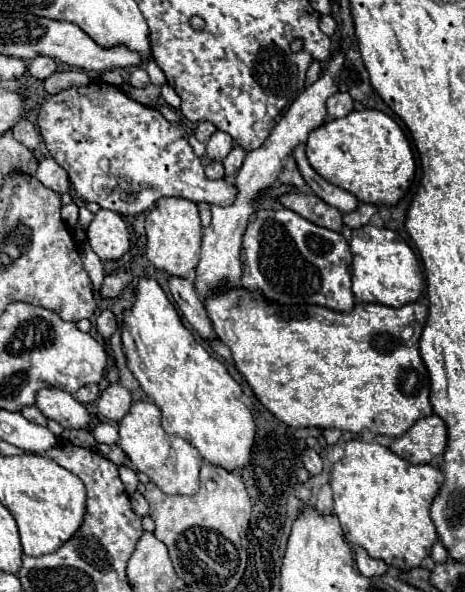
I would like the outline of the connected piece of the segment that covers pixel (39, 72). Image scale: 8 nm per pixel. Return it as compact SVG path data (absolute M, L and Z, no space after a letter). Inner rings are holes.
M35 57L29 67L29 75L35 79L47 79L57 69L57 63L51 57Z

